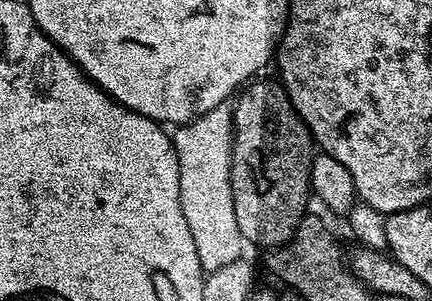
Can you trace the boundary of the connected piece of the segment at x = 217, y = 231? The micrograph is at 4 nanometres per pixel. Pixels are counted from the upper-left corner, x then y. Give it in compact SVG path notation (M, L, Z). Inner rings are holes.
M228 105L216 106L199 115L193 122L178 125L174 130L177 131L172 131L171 137L179 160L181 207L183 216L187 216L187 228L191 228L191 240L195 240L195 252L199 252L199 264L205 272L227 268L227 264L243 254L243 239L239 224L235 224L235 200L231 196L229 179L229 157L233 151L233 111Z

